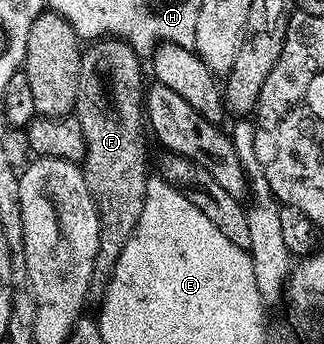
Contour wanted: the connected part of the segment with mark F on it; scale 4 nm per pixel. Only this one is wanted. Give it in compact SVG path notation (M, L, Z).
M106 36L88 46L91 47L83 50L81 72L77 76L73 116L81 124L81 132L85 136L85 156L81 167L99 213L99 239L91 285L96 291L103 292L108 278L115 272L121 248L125 248L133 228L137 228L137 220L141 220L141 208L145 208L145 188L149 177L145 81L139 67L140 55L126 40Z

